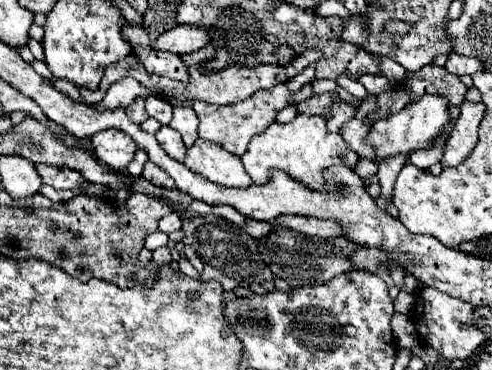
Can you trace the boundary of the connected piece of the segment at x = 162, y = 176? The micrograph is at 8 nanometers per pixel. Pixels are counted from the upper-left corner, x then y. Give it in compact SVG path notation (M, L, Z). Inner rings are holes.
M148 161L146 165L144 165L144 171L142 171L142 177L146 179L146 181L150 181L152 185L158 185L158 187L164 187L164 189L168 189L168 191L172 191L172 189L176 189L176 185L174 185L174 179L166 173L166 171L162 171L160 167L156 167L152 161Z

